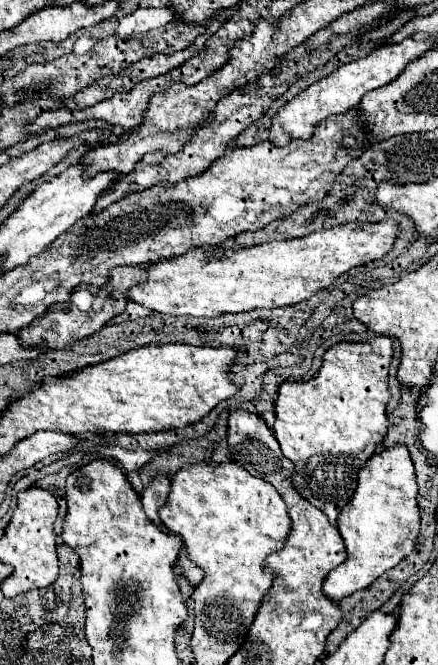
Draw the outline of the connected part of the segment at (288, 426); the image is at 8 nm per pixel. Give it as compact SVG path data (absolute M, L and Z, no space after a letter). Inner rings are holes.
M373 337L367 343L337 343L325 351L321 371L307 383L285 381L279 387L279 399L275 403L275 439L279 441L283 455L295 463L293 487L315 507L319 507L335 525L341 509L351 501L357 487L357 473L361 461L367 461L375 449L383 443L387 433L385 405L391 395L387 389L387 369L393 357L393 341L389 337Z

